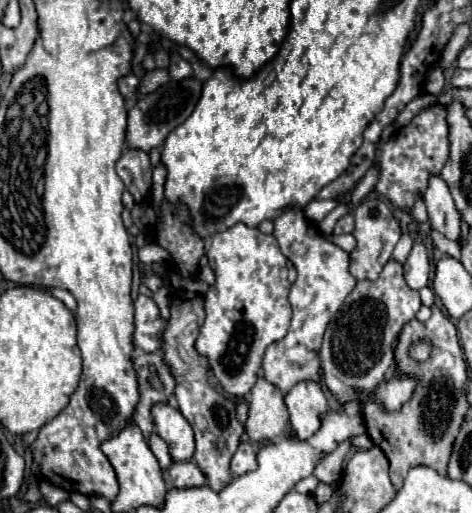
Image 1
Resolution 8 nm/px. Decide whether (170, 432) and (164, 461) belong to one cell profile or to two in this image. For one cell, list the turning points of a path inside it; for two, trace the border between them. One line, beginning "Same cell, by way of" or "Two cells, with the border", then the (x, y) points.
Two cells, with the border (154, 431), (157, 431), (157, 434), (161, 436), (161, 438), (165, 440), (165, 442), (169, 445), (169, 454), (171, 455), (172, 462)

